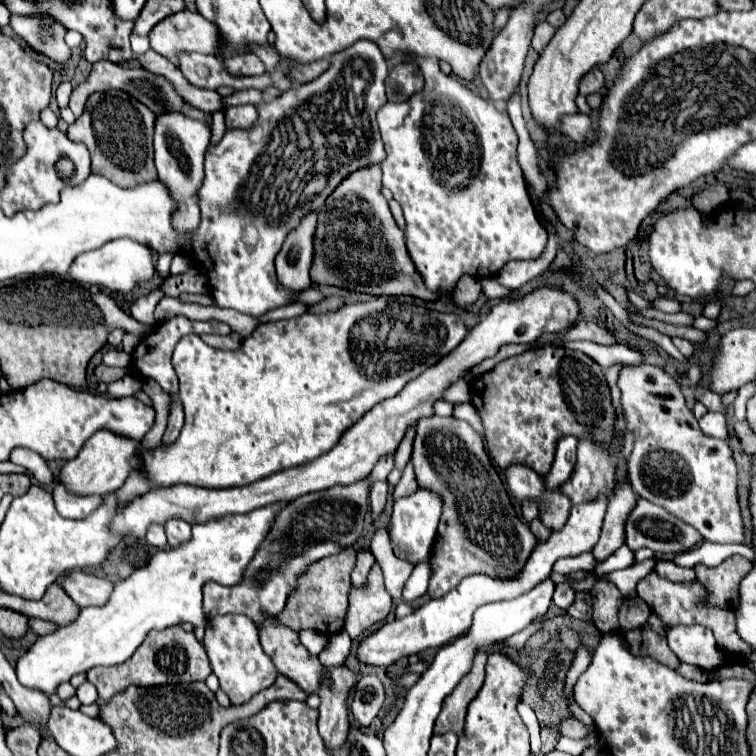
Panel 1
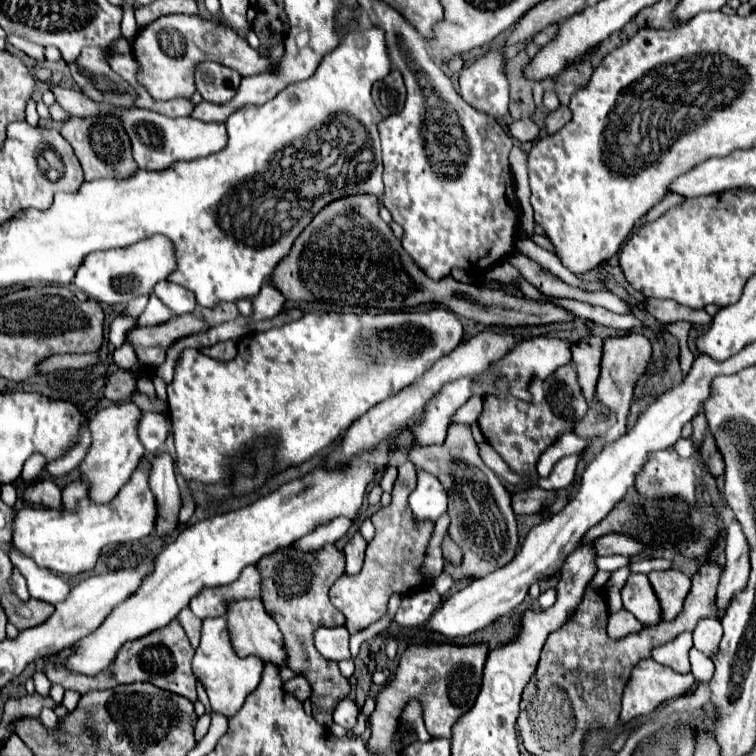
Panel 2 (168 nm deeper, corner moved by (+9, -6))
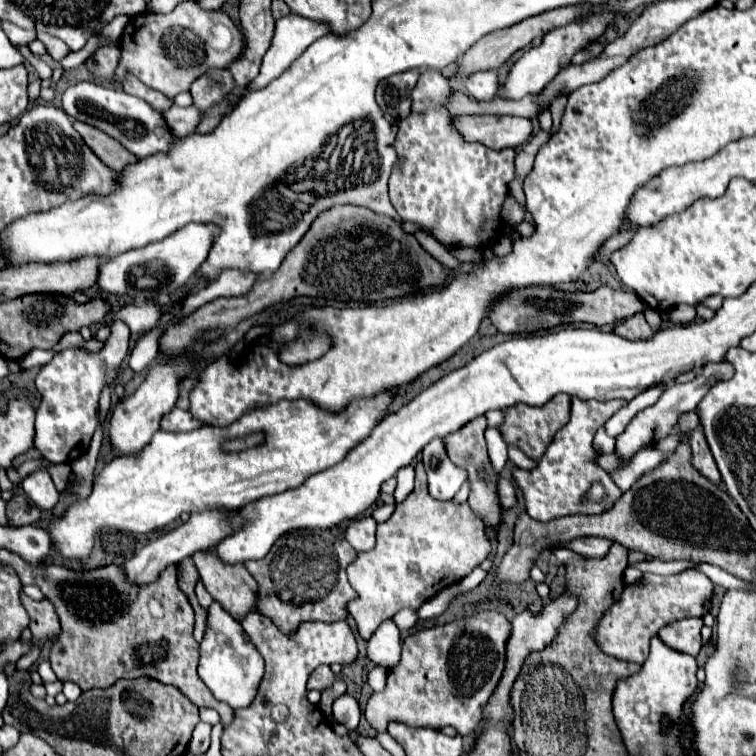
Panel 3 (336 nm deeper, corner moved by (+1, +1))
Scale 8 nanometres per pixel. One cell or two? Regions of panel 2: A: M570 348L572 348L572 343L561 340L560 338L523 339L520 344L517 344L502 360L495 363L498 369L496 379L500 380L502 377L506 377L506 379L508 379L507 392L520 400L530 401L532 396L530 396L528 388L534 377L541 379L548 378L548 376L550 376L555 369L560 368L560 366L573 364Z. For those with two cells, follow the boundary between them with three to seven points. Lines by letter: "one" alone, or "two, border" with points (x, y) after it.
A: one

